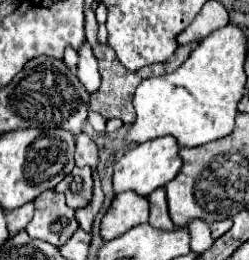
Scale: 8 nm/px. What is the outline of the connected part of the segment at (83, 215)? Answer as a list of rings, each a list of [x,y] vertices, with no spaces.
[[[94,170],[94,182],[96,182],[96,186],[94,186],[94,198],[92,198],[90,206],[86,206],[82,210],[76,210],[76,220],[78,220],[80,228],[86,230],[88,234],[92,232],[92,222],[94,222],[94,218],[96,218],[96,214],[98,214],[102,202],[104,202],[104,192],[100,188],[100,178],[98,178],[96,170]]]

